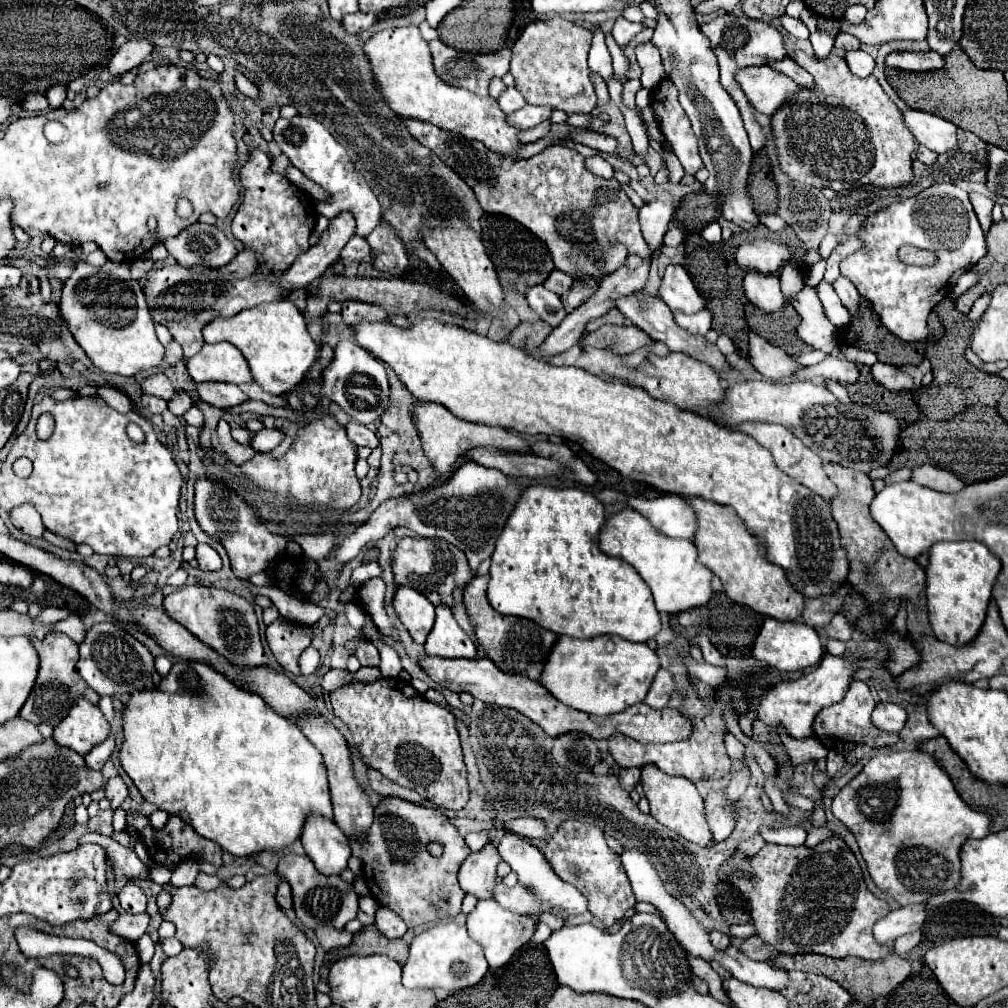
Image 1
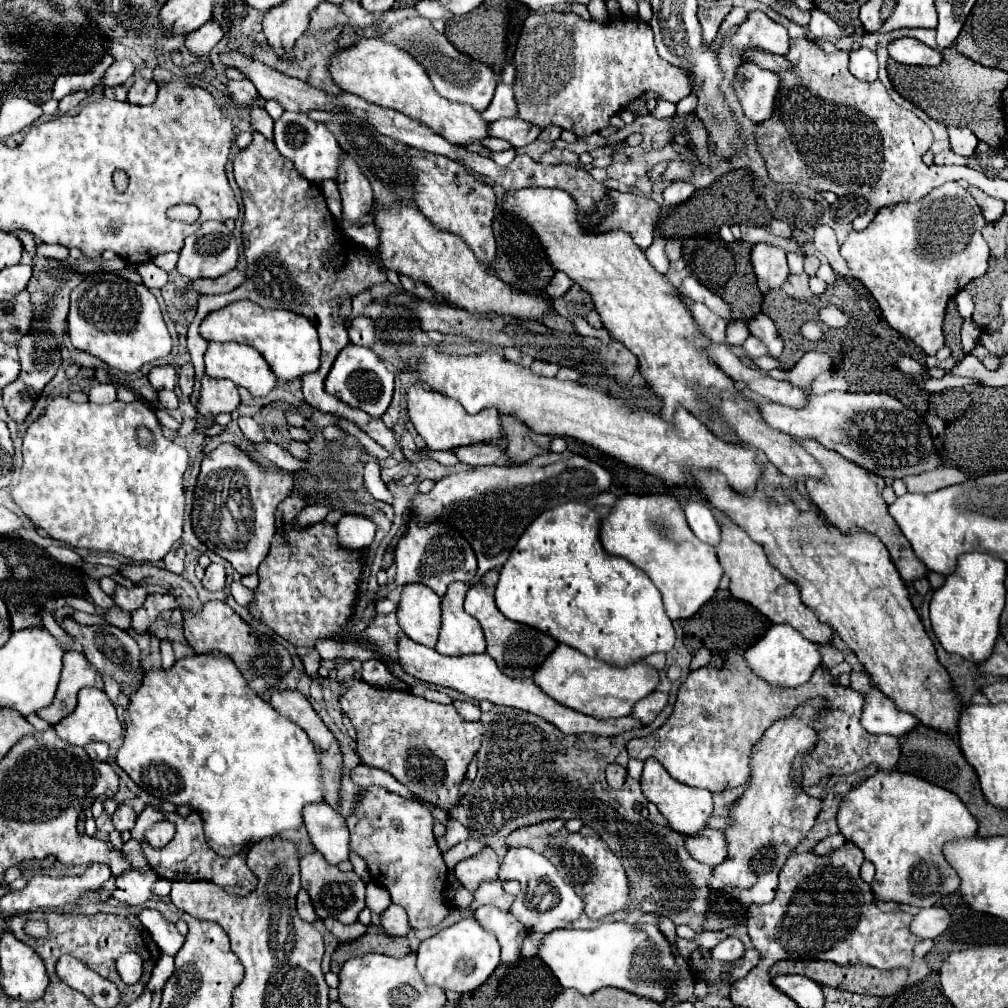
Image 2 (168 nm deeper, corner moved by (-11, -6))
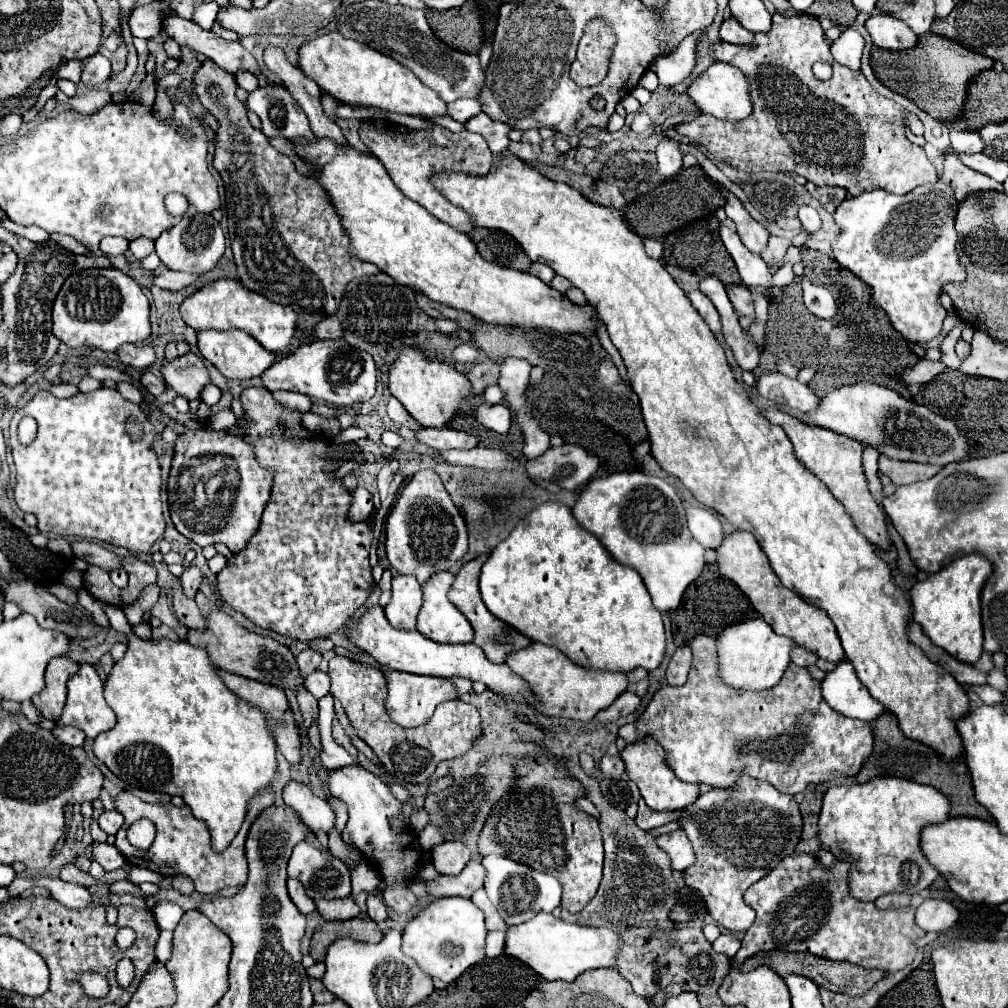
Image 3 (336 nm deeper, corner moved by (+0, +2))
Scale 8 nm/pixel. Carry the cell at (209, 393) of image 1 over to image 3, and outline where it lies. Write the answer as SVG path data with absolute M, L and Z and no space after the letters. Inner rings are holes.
M193 352L179 356L177 360L165 360L161 368L163 380L167 386L171 386L179 396L187 400L199 398L203 386L209 382L209 372L203 366L201 358L197 358Z

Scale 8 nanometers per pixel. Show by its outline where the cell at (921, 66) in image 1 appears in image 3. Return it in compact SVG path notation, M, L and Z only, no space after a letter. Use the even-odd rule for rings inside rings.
M871 14L865 22L865 28L871 34L873 44L887 50L907 50L917 44L915 32L891 14Z

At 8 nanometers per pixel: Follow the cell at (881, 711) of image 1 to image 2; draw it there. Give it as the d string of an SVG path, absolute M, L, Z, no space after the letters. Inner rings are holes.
M876 688L866 694L860 722L870 734L888 734L898 738L912 732L920 724L918 718L900 710L892 700L888 700L888 696L884 696Z

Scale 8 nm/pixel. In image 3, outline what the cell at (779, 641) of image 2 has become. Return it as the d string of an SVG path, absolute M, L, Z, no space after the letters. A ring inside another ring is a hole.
M763 618L755 620L743 620L739 624L727 626L717 634L717 664L719 664L719 676L737 690L767 690L773 688L785 668L789 666L789 654L795 646L791 638L779 636L771 630L771 626Z

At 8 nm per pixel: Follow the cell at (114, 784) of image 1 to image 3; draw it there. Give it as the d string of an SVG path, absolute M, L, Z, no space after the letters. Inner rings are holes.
M109 810L109 812L103 812L99 816L99 828L107 834L117 834L119 828L123 826L123 816L117 812L117 810Z

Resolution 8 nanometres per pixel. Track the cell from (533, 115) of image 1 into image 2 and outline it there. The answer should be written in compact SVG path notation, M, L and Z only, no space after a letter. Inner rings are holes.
M518 116L516 118L508 118L508 120L496 120L496 122L490 124L490 136L504 138L514 148L534 142L540 136L540 132L542 132L540 126L528 124L526 120L520 120Z

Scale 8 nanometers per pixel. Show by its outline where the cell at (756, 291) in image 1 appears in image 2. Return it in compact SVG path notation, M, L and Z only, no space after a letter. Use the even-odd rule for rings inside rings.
M756 244L752 248L752 266L756 278L766 282L770 290L780 290L790 274L786 252L770 244Z

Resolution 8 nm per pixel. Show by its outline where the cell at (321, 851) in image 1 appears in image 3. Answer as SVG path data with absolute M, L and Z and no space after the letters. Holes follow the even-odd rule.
M291 780L283 788L283 800L285 800L285 804L289 804L291 808L295 808L299 812L303 822L309 824L309 828L313 832L317 832L317 830L329 832L333 828L335 812L331 810L329 802L325 798L315 796L309 786Z

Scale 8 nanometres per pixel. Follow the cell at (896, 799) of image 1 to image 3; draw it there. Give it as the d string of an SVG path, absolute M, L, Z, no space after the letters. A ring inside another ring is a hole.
M873 778L867 784L851 784L851 786L843 784L827 790L819 814L817 836L821 840L821 848L829 850L835 858L845 858L849 864L853 860L857 872L849 872L849 892L853 898L869 902L893 892L917 894L939 876L937 870L925 860L919 848L919 836L923 826L945 822L947 818L949 818L949 800L933 786L901 778Z

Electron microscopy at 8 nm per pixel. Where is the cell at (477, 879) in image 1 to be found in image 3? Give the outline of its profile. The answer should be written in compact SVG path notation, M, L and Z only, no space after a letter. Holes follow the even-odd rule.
M441 842L431 848L431 862L439 874L457 876L471 860L471 852L461 842Z

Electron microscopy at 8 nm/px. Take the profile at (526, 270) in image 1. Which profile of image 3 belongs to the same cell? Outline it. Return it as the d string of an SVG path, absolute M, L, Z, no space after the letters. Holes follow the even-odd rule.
M473 228L473 232L469 236L471 236L473 244L477 246L479 254L485 260L495 262L499 266L523 270L523 272L529 270L531 260L525 256L525 252L521 250L521 246L509 234L505 234L501 230Z

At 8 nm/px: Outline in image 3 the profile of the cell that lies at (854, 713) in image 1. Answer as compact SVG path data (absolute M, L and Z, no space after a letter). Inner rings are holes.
M695 636L691 650L693 664L689 680L683 686L663 686L657 690L639 720L619 728L619 736L623 736L627 744L653 736L665 748L667 762L681 780L707 784L711 788L729 788L737 784L741 774L747 774L795 796L809 784L833 780L835 772L839 778L857 776L863 762L873 752L873 732L869 722L851 720L835 712L823 700L821 684L813 680L805 668L791 664L785 670L785 676L773 688L761 692L739 692L721 682L717 674L717 648L711 636Z

